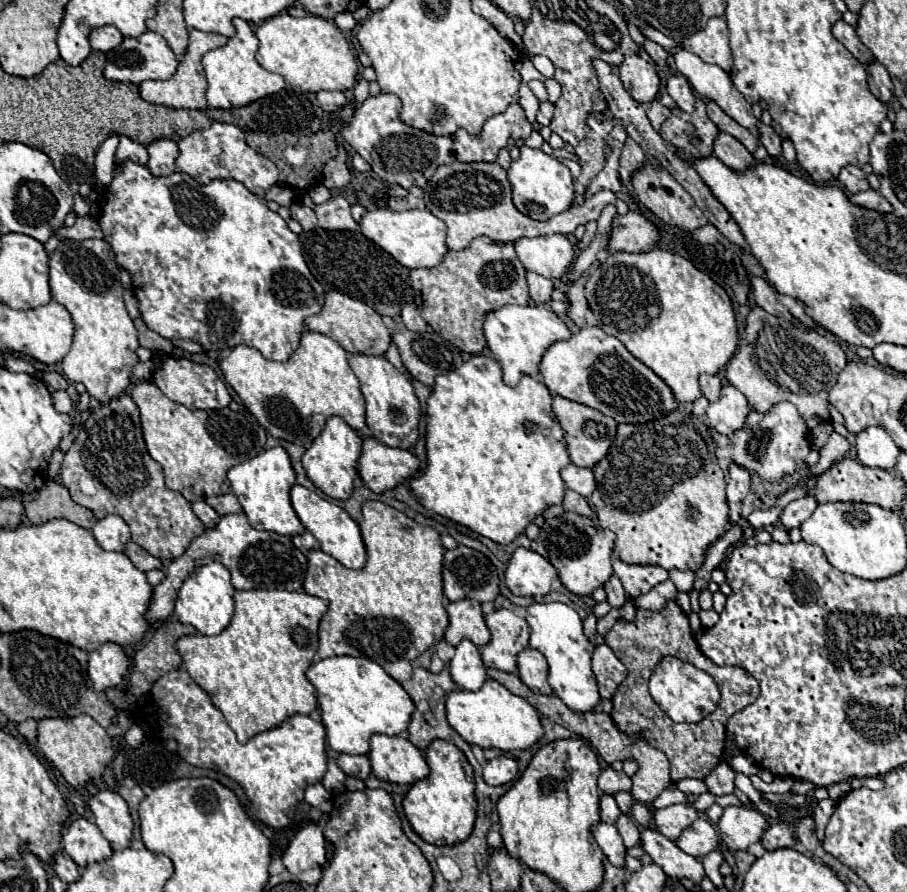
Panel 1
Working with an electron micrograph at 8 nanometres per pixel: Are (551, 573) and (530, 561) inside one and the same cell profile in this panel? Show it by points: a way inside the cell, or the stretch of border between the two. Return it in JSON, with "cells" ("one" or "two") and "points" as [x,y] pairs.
{"cells":"one","points":[[538,575]]}

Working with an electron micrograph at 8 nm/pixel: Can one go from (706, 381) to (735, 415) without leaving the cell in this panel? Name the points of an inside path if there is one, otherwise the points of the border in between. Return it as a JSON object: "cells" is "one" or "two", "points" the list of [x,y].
{"cells":"two","points":[[710,402],[717,402],[720,399],[720,392],[722,386],[724,385],[724,381]]}

